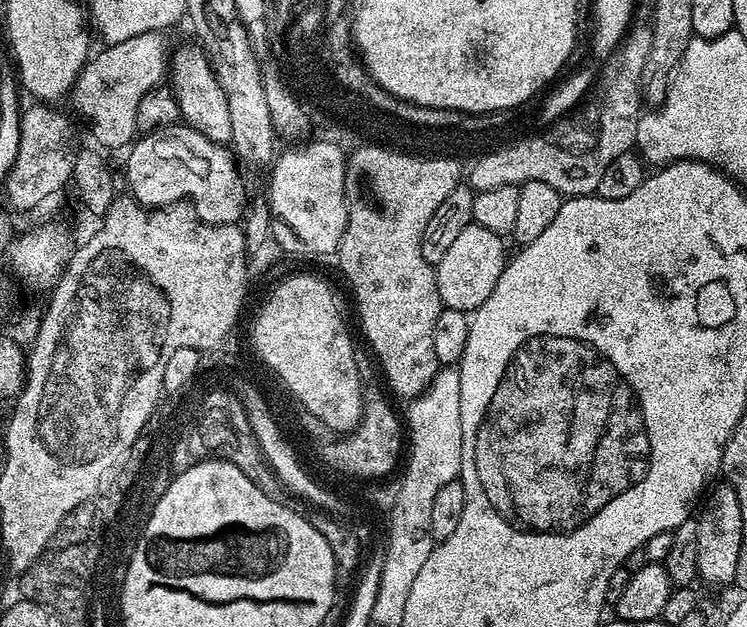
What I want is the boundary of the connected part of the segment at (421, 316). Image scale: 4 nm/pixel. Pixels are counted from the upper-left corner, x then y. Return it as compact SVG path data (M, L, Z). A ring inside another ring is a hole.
M369 149L366 152L360 152L360 155L352 160L352 165L348 172L348 196L344 199L348 206L348 221L344 223L344 233L340 238L340 245L336 249L335 259L340 259L340 268L344 271L344 276L348 279L348 284L352 287L352 292L356 295L356 308L360 311L360 324L364 327L364 336L368 339L368 344L372 347L374 355L380 359L380 364L384 367L384 376L388 379L387 387L397 392L400 396L415 398L428 387L428 383L435 378L438 365L436 355L434 354L434 322L438 318L441 310L440 295L436 285L436 269L428 264L422 258L420 241L424 239L424 227L428 225L429 218L438 210L438 206L454 190L461 180L456 177L456 165L447 161L419 161L401 159L401 156L388 155L386 152L378 152L376 149Z

